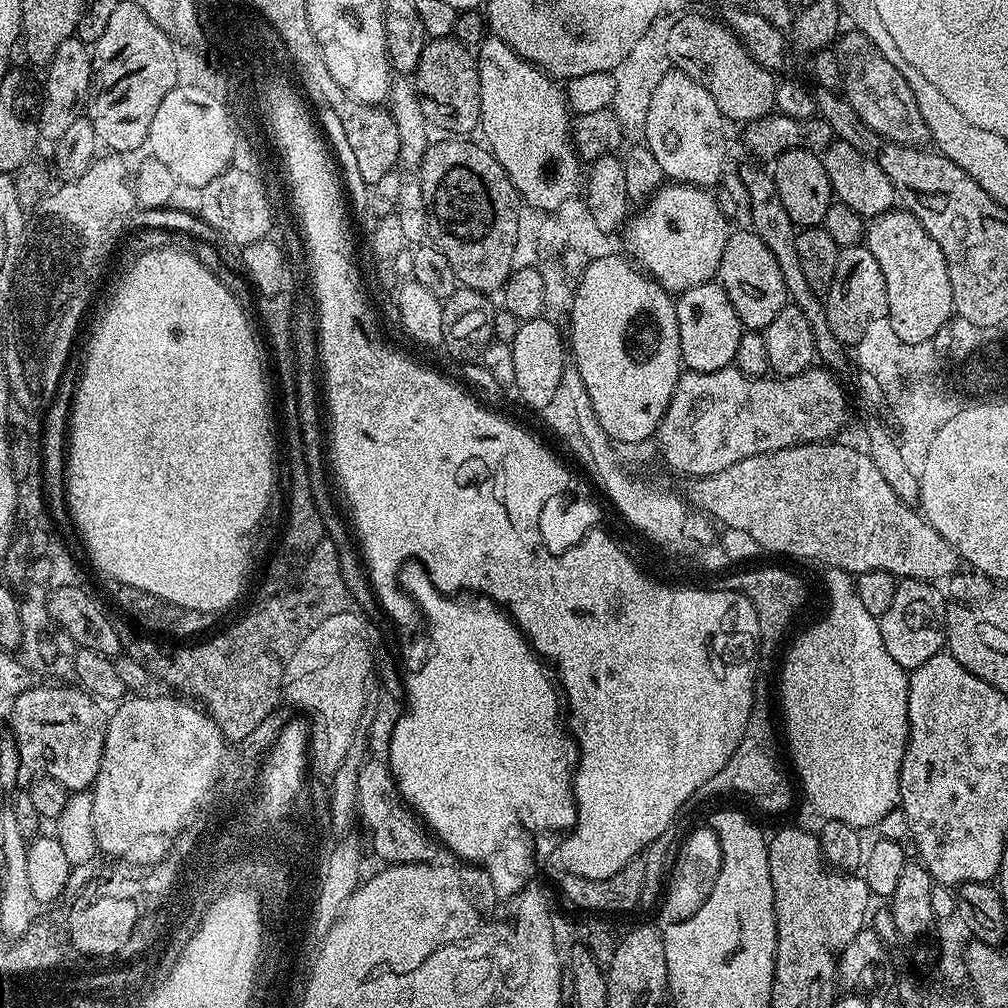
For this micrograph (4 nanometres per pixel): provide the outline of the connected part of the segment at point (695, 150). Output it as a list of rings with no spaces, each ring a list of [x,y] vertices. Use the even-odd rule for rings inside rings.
[[[668,70],[664,72],[664,77],[650,94],[644,114],[642,140],[669,181],[692,184],[695,188],[711,189],[712,184],[718,183],[720,175],[724,172],[724,127],[726,127],[724,115],[718,110],[718,102],[714,102],[710,90],[694,82],[690,74]]]

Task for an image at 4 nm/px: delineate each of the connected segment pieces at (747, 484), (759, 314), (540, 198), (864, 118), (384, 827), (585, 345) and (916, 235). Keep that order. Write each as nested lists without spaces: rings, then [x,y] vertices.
[[[813,443],[796,444],[792,448],[783,448],[782,450],[774,450],[766,454],[758,454],[754,458],[742,458],[742,462],[734,462],[734,466],[726,466],[726,470],[718,470],[718,474],[710,474],[702,476],[691,481],[692,496],[690,500],[693,505],[696,504],[704,511],[709,512],[716,520],[724,523],[725,529],[734,531],[742,531],[750,534],[757,549],[765,548],[768,552],[776,550],[786,550],[788,552],[794,550],[796,552],[806,552],[808,554],[816,552],[816,560],[823,566],[828,568],[843,568],[851,570],[853,573],[869,572],[870,570],[882,570],[889,572],[890,575],[903,578],[905,580],[927,580],[935,582],[938,578],[952,577],[956,574],[960,566],[960,559],[953,547],[950,546],[942,534],[938,534],[938,530],[934,530],[934,526],[930,526],[928,521],[913,505],[904,504],[898,498],[898,494],[894,494],[894,490],[890,490],[890,482],[886,482],[886,478],[882,478],[882,470],[878,470],[878,466],[874,466],[874,462],[866,454],[862,454],[856,449],[850,449],[846,445],[840,445],[838,448],[817,448]]]
[[[753,230],[733,231],[729,235],[726,250],[722,250],[718,282],[726,290],[734,310],[738,310],[740,323],[748,330],[768,328],[770,322],[774,322],[774,317],[790,300],[778,259],[774,258],[770,247],[766,246],[758,233]]]
[[[485,35],[478,45],[480,66],[480,123],[479,131],[484,131],[483,143],[494,159],[504,168],[504,173],[516,187],[519,199],[524,200],[529,209],[555,213],[563,209],[567,200],[581,195],[586,176],[580,172],[582,157],[574,143],[574,116],[568,106],[565,89],[560,88],[555,79],[538,64],[523,60],[514,49],[506,46],[494,35]]]
[[[855,30],[841,31],[835,41],[834,51],[840,63],[842,95],[845,100],[850,102],[850,106],[854,106],[854,114],[858,114],[861,122],[879,134],[881,141],[889,144],[904,144],[907,148],[914,148],[929,143],[926,122],[922,122],[918,102],[914,102],[914,90],[910,90],[906,78],[902,78],[902,74],[894,66],[894,62],[889,62],[886,54],[882,54],[882,50],[878,50],[878,46],[874,46],[874,42],[870,42],[870,38],[866,38],[866,34]]]
[[[369,759],[361,767],[358,785],[359,817],[365,819],[372,831],[372,851],[385,865],[423,864],[429,859],[428,840],[430,836],[422,827],[421,821],[406,807],[396,789],[396,780],[392,777],[387,763]]]
[[[603,254],[583,265],[580,277],[574,284],[571,319],[566,328],[572,331],[570,356],[576,359],[573,360],[574,367],[578,374],[582,374],[582,382],[586,386],[586,394],[590,394],[594,414],[602,430],[606,430],[614,442],[623,445],[640,444],[643,440],[651,441],[655,437],[680,377],[682,361],[676,300],[631,259],[621,256]]]
[[[893,210],[871,217],[866,224],[866,246],[886,278],[888,319],[899,338],[908,343],[925,342],[932,332],[954,315],[950,274],[938,242],[926,234],[926,226],[907,210]]]

